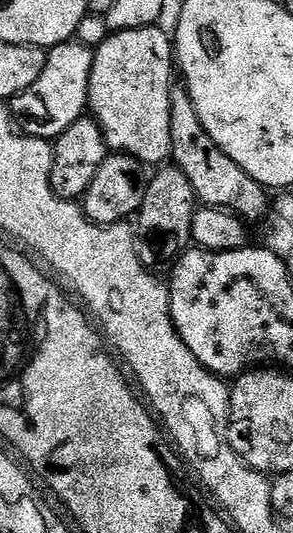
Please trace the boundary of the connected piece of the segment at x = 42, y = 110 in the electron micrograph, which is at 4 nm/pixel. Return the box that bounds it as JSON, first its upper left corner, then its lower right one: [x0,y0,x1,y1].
[25,41,96,141]

